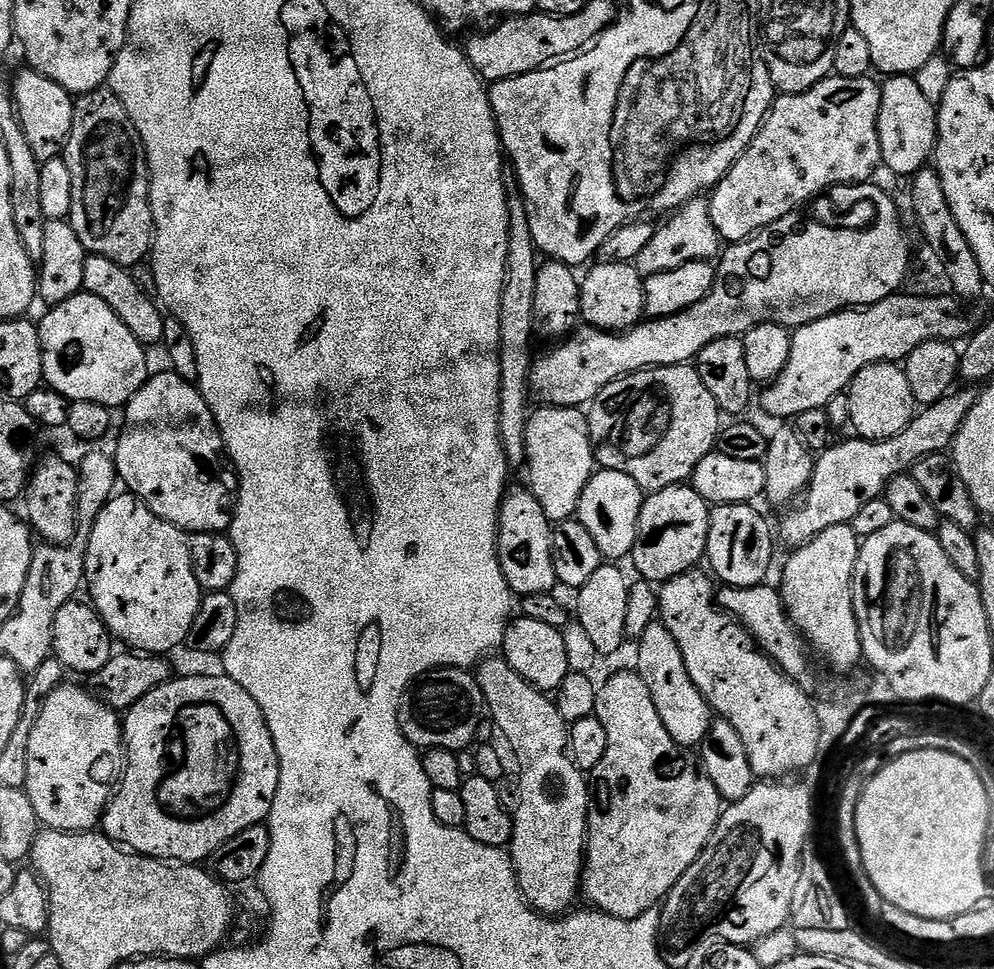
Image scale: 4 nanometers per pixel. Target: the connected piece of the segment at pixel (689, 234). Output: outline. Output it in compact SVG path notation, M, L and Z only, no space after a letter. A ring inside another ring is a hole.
M691 199L684 207L677 208L665 220L668 221L656 228L654 238L650 238L646 250L642 250L642 254L638 254L638 258L634 262L640 276L647 278L654 274L662 274L666 270L674 270L686 262L695 260L712 262L721 255L722 241L718 230L714 230L707 199Z

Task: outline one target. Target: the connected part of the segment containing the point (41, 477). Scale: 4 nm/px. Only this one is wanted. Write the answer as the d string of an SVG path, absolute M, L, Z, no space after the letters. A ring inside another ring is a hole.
M48 456L44 461L42 460L31 469L28 482L24 485L22 501L24 500L25 513L23 512L23 515L26 517L28 527L41 541L67 546L78 535L76 502L80 473L75 463L71 464L60 456Z

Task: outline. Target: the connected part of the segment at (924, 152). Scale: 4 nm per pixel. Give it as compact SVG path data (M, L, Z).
M911 75L890 76L883 81L880 90L880 113L878 114L878 138L880 159L883 167L896 176L911 178L924 169L933 159L936 150L937 105L922 94L918 82Z

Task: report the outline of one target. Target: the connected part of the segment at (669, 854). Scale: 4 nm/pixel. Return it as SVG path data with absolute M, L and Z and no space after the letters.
M616 672L605 684L599 685L596 693L596 711L594 713L606 729L606 754L602 762L590 773L590 795L588 797L588 842L584 850L584 874L582 877L582 896L588 899L593 909L605 912L614 918L638 918L642 914L653 911L661 902L668 899L672 887L690 870L690 866L702 854L702 850L710 842L712 832L718 826L722 811L722 801L714 782L710 782L708 775L695 759L692 760L687 751L675 744L658 714L652 701L650 690L639 672Z

